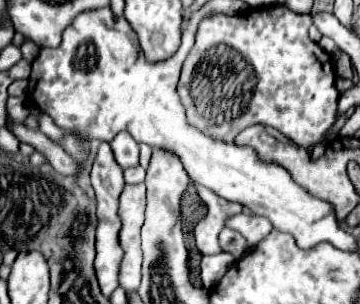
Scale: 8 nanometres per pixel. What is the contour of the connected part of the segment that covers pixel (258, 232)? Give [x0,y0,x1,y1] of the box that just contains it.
[225,212,273,248]

